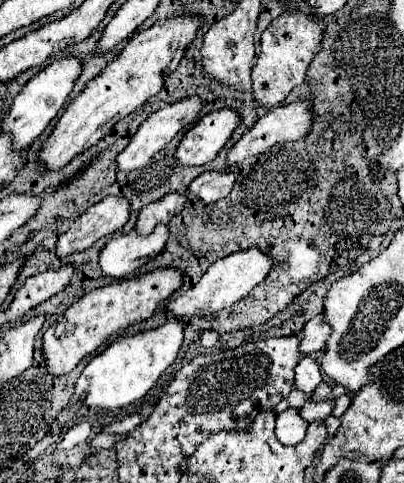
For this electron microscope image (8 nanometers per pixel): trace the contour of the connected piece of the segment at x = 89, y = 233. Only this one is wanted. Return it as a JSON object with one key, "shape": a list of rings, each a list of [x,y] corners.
{"shape":[[[107,196],[101,202],[93,204],[73,226],[61,234],[57,244],[57,256],[69,256],[73,252],[81,252],[91,248],[99,238],[121,230],[129,220],[131,208],[129,202],[121,196]]]}

